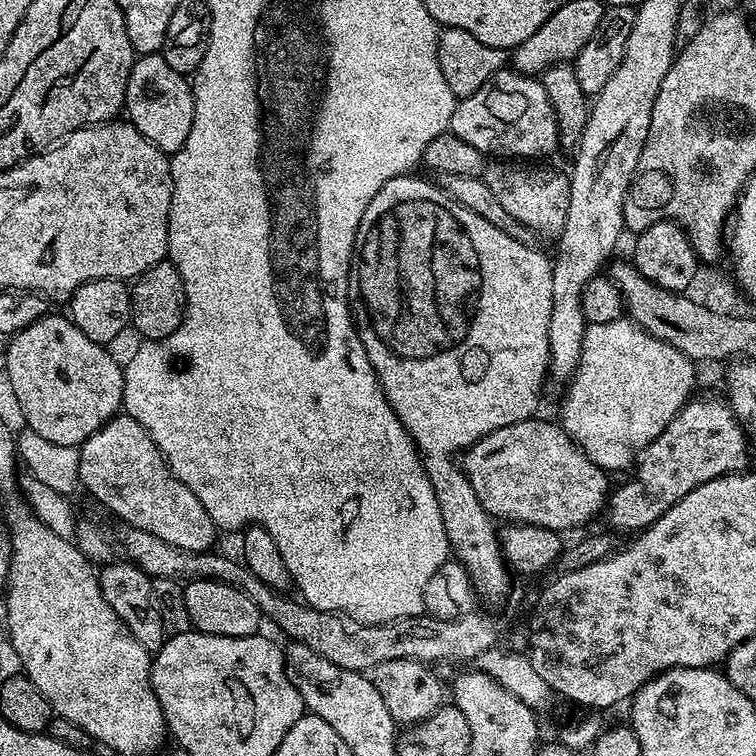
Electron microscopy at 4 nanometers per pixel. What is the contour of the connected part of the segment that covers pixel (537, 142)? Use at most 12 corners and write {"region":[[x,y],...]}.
{"region":[[508,66],[450,131],[488,158],[560,148],[541,81]]}

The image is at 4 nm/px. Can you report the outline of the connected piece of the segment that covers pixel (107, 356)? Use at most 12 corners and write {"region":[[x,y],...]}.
{"region":[[67,315],[6,344],[27,427],[84,444],[124,403],[124,370]]}

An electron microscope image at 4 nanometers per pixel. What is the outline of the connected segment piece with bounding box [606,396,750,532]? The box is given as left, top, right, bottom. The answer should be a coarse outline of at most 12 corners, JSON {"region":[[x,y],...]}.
{"region":[[689,399],[608,497],[643,530],[687,492],[749,467],[732,407]]}

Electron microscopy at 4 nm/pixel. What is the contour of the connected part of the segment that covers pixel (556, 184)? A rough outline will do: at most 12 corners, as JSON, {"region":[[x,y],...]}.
{"region":[[489,161],[481,179],[533,233],[557,235],[569,175]]}

